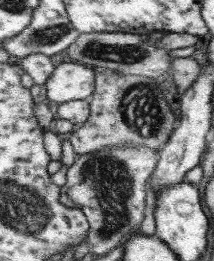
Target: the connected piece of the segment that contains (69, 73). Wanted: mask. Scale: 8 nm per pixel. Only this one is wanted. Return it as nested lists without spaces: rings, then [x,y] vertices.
[[[64,61],[45,84],[46,97],[58,104],[88,100],[96,91],[97,72],[97,69],[86,64]]]

